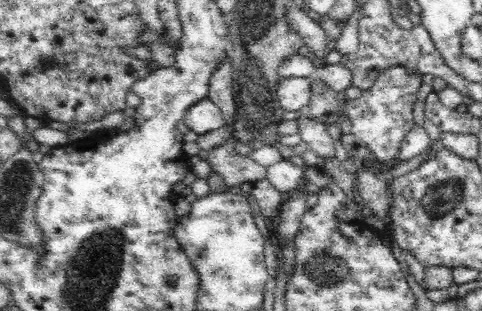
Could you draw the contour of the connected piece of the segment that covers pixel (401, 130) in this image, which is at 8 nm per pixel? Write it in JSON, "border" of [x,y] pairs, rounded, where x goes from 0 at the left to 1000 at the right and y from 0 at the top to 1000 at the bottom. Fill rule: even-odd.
{"border":[[[813,212],[805,225],[786,238],[770,283],[751,293],[747,309],[739,318],[726,318],[718,328],[716,367],[728,386],[728,428],[743,447],[751,450],[759,469],[770,482],[774,502],[788,521],[809,521],[817,502],[830,489],[830,469],[838,441],[863,392],[859,389],[859,328],[863,328],[863,302],[876,273],[876,238],[838,212]]]}

